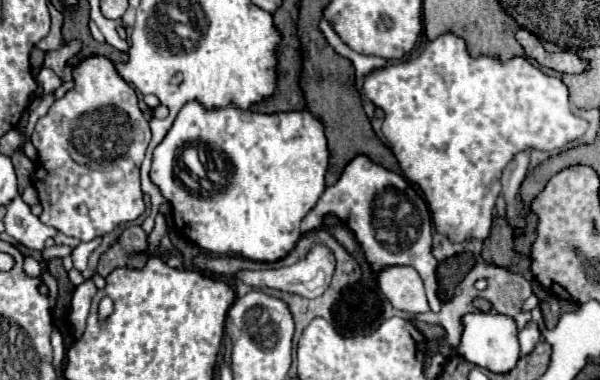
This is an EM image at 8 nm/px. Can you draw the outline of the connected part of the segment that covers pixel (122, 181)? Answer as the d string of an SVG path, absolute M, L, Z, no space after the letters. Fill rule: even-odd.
M84 58L72 70L72 78L74 88L36 122L30 140L38 152L38 168L32 184L42 206L40 220L66 236L88 242L144 212L140 164L150 144L150 126L138 108L134 88L122 80L108 58ZM86 174L94 178L86 180Z

